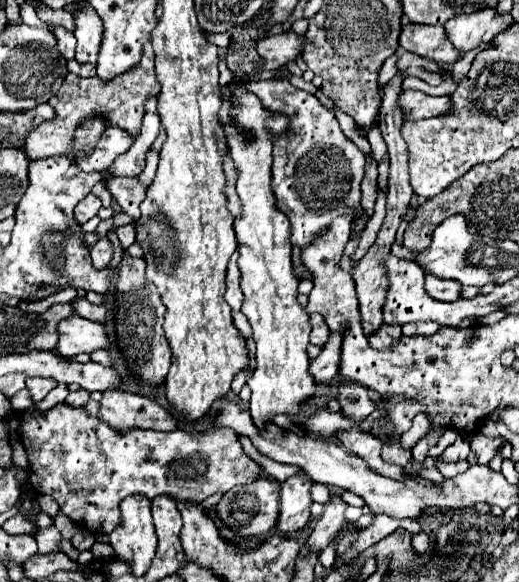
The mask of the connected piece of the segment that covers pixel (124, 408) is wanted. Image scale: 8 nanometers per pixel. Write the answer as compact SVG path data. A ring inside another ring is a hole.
M121 389L103 391L99 401L99 419L103 419L115 431L151 429L151 431L175 431L177 419L159 407L153 399L143 395L125 393Z

